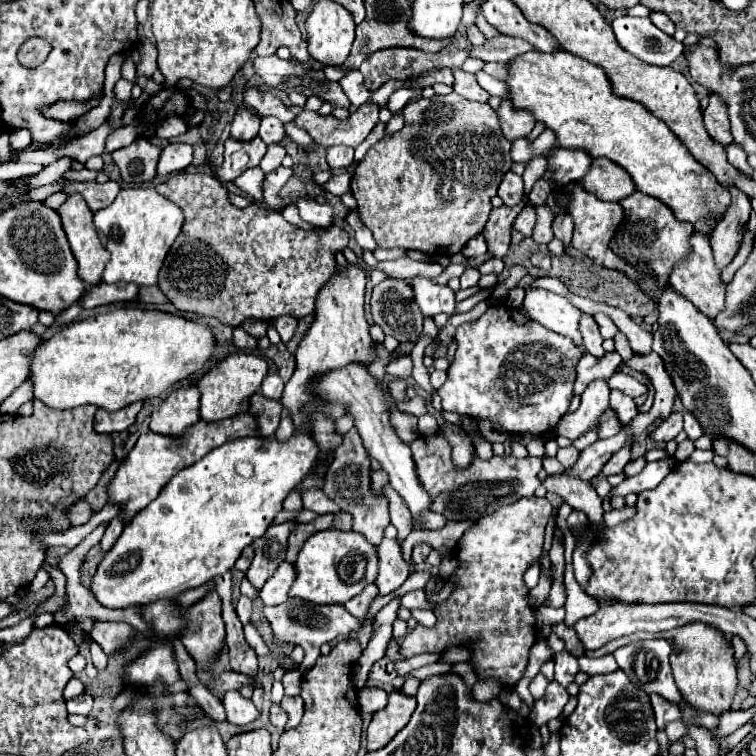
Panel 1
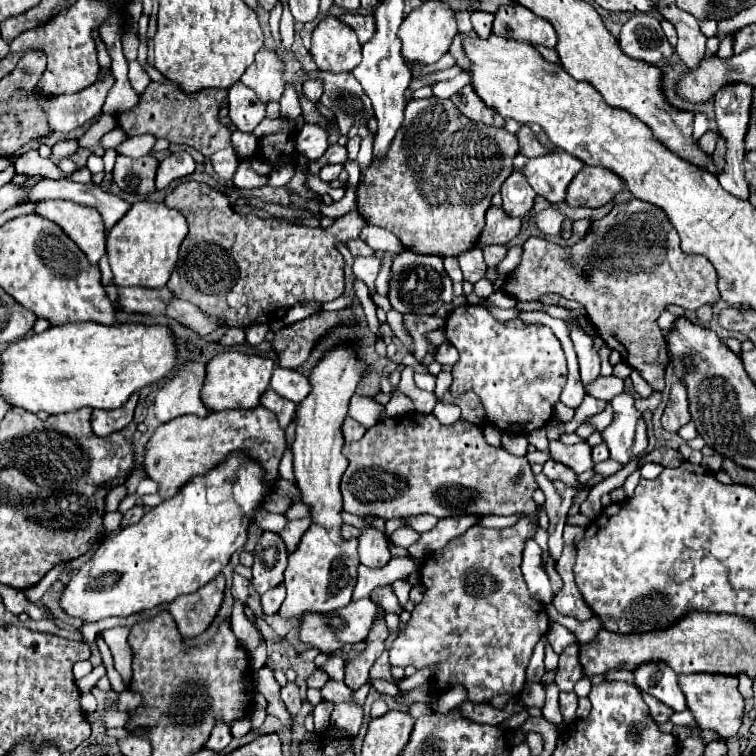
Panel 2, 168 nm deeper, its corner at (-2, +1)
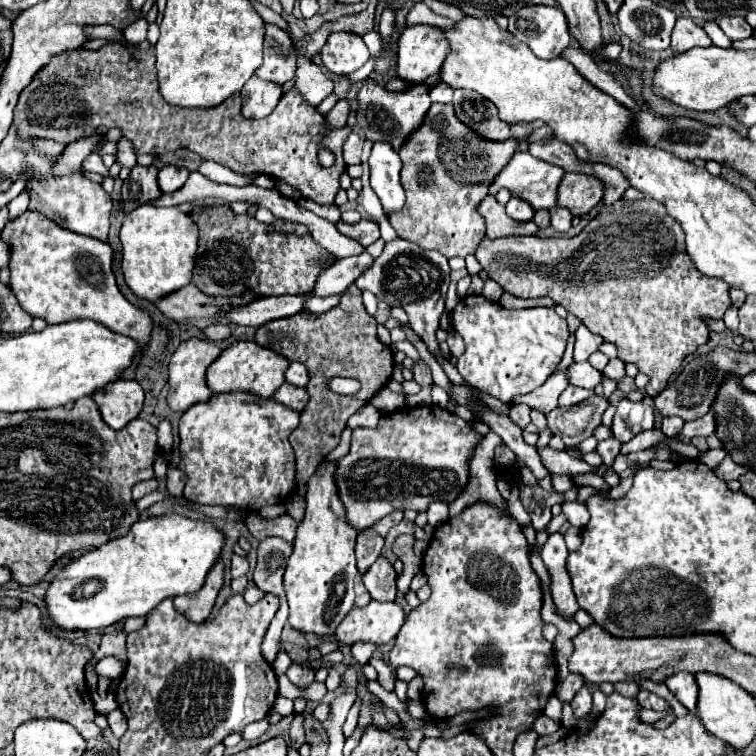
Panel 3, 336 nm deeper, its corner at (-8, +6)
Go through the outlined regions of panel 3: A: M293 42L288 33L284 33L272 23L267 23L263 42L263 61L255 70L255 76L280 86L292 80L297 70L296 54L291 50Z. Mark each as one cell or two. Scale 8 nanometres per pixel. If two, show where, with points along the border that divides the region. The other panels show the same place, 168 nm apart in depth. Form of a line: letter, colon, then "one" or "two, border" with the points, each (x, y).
A: one

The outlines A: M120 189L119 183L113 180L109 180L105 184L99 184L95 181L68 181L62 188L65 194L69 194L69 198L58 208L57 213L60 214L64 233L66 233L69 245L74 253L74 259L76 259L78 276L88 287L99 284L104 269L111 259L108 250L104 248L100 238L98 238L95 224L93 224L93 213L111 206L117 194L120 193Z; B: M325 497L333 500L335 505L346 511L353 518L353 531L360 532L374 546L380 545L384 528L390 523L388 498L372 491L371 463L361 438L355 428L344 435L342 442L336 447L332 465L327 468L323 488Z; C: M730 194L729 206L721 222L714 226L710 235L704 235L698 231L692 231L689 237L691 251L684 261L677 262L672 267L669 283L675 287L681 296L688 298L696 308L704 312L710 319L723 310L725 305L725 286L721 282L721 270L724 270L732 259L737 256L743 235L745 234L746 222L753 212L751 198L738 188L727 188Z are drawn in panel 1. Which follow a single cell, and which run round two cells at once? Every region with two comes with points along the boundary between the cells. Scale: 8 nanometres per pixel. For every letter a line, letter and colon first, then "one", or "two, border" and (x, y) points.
A: two, border (69, 195), (77, 192), (93, 212)
B: one
C: two, border (708, 236), (713, 262), (720, 270)

